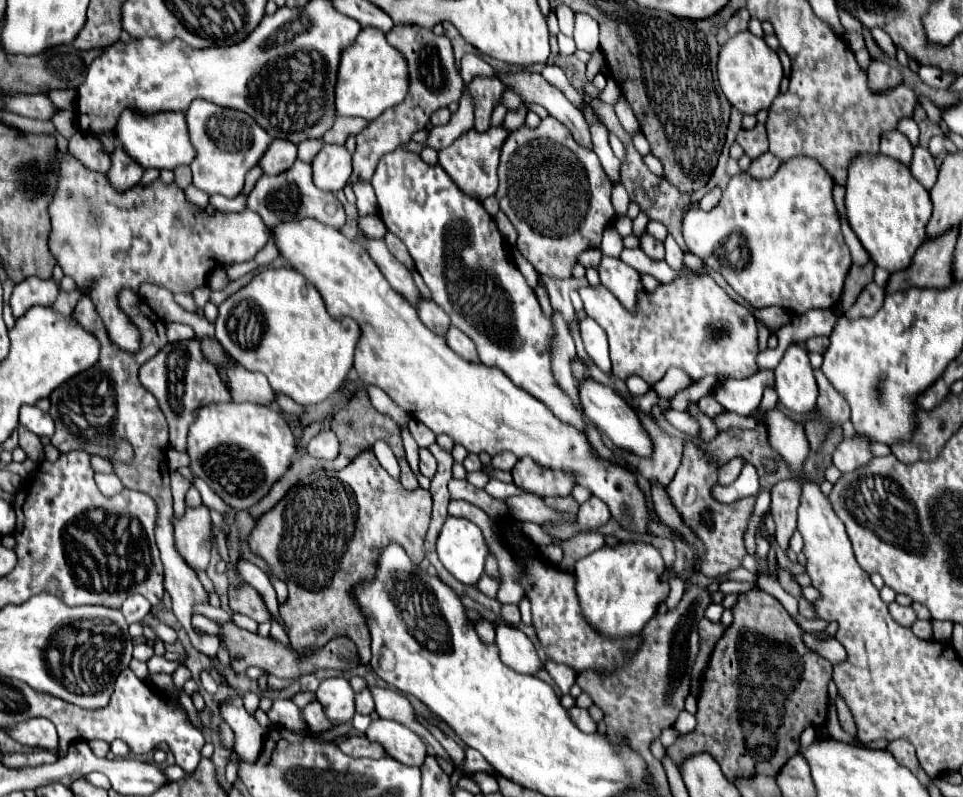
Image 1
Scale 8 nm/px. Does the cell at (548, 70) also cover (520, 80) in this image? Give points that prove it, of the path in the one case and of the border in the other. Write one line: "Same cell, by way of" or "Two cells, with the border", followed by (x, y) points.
Two cells, with the border (541, 75), (550, 85), (558, 87), (573, 105), (580, 108)

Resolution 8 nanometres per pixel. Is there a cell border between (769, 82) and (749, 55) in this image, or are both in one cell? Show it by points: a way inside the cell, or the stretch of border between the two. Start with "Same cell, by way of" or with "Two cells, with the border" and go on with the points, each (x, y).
Same cell, by way of (750, 74)

